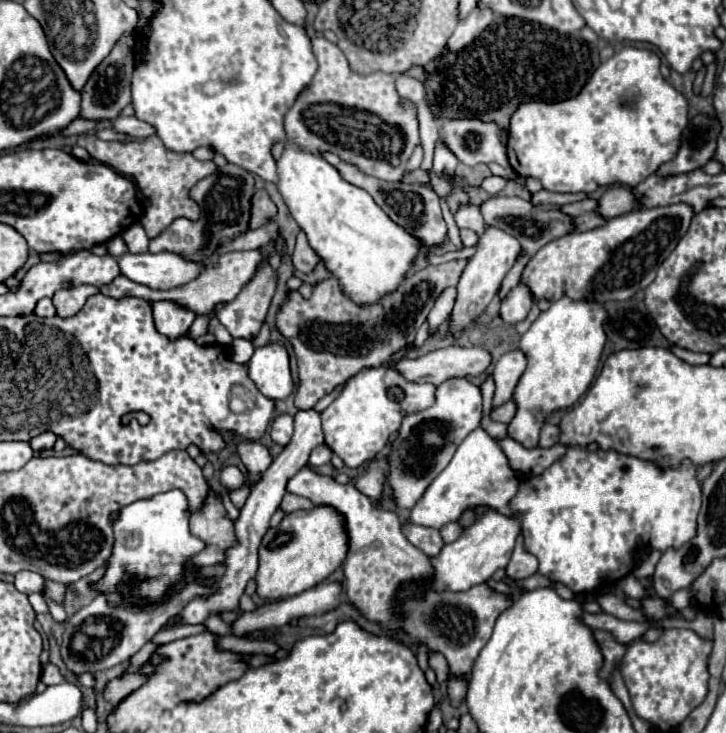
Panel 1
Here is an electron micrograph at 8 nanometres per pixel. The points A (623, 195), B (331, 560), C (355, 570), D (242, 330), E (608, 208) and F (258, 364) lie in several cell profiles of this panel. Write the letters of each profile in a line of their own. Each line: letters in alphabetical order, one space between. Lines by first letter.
A E
B
C
D
F

